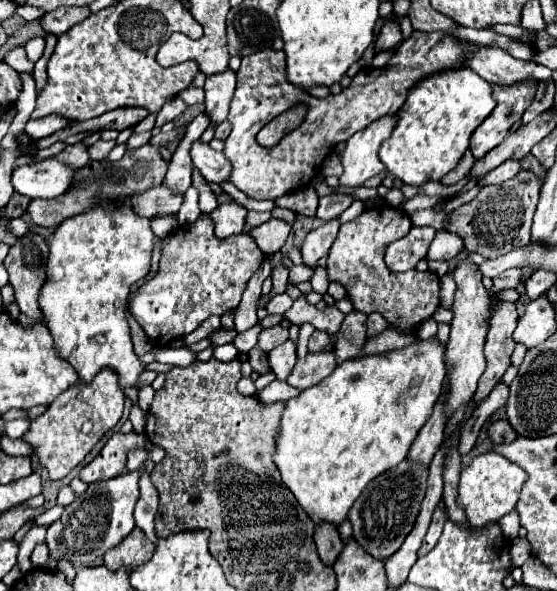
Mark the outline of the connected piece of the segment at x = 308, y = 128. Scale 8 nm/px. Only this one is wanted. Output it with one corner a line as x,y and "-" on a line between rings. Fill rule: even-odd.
412,32
410,38
402,40
396,48
396,52
392,54
390,62
384,68
372,68
372,70
360,70
348,88
342,88
340,94
330,94
326,98
314,98
308,92
304,92
302,88
296,88
292,84
288,84
286,72
284,72
284,52
280,50
272,50
272,48
264,48
256,54
244,56
242,58
242,66
238,70
238,84
236,84
236,92
234,98
230,102
230,112
228,112
228,122
232,124
232,132
226,138
226,146
224,146
224,156
230,160
232,164
232,176
230,182
242,190
244,194
248,194
250,198
258,198
258,200
274,200
278,196
290,194
296,188
304,188
308,186
318,174
320,174
320,164
322,160
334,150
336,144
346,142
352,134
364,130
368,124
376,122
378,118
386,116
386,114
394,114
402,108
408,90
422,78
440,72
440,70
448,70
448,68
458,68
462,66
462,48
450,38
444,36
442,32
-
304,102
308,106
308,116
302,122
300,128
296,128
294,132
286,134
284,140
276,146
272,146
270,150
264,146
258,146
256,142
256,134
260,132
262,126
268,124
268,118
276,118
278,114
282,114
284,110
288,110
290,106

